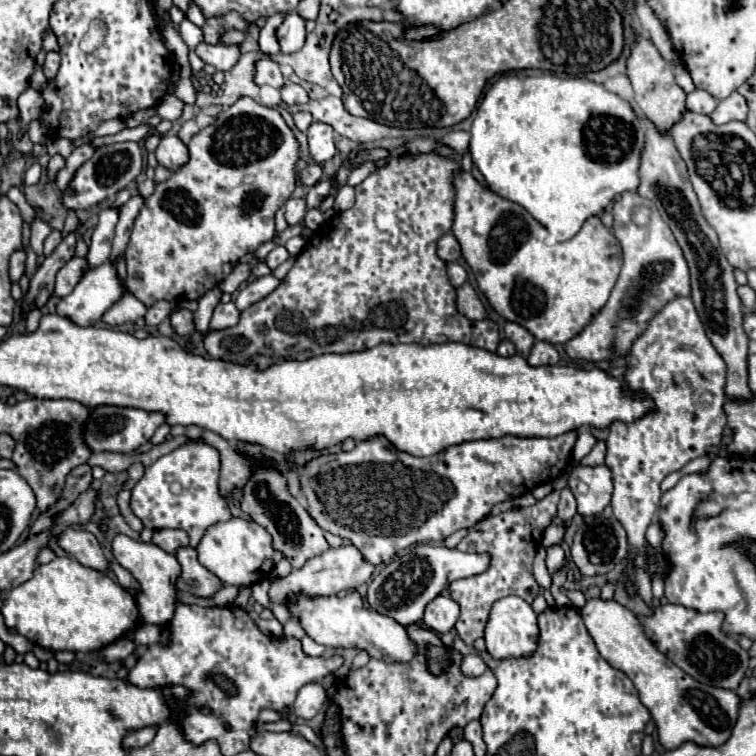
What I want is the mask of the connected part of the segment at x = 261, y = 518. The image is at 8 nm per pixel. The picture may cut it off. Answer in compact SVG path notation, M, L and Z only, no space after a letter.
M258 470L250 482L246 482L246 490L242 492L242 512L248 514L256 524L260 524L274 542L274 550L282 552L284 558L292 564L292 568L302 568L310 558L326 552L330 546L324 538L324 532L310 518L306 508L288 492L288 482L282 474L274 474L274 470Z

